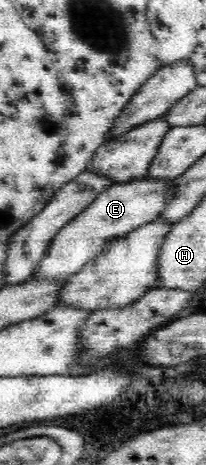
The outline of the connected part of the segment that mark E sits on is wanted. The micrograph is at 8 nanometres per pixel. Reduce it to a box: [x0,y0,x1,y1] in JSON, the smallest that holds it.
[32,177,174,279]

